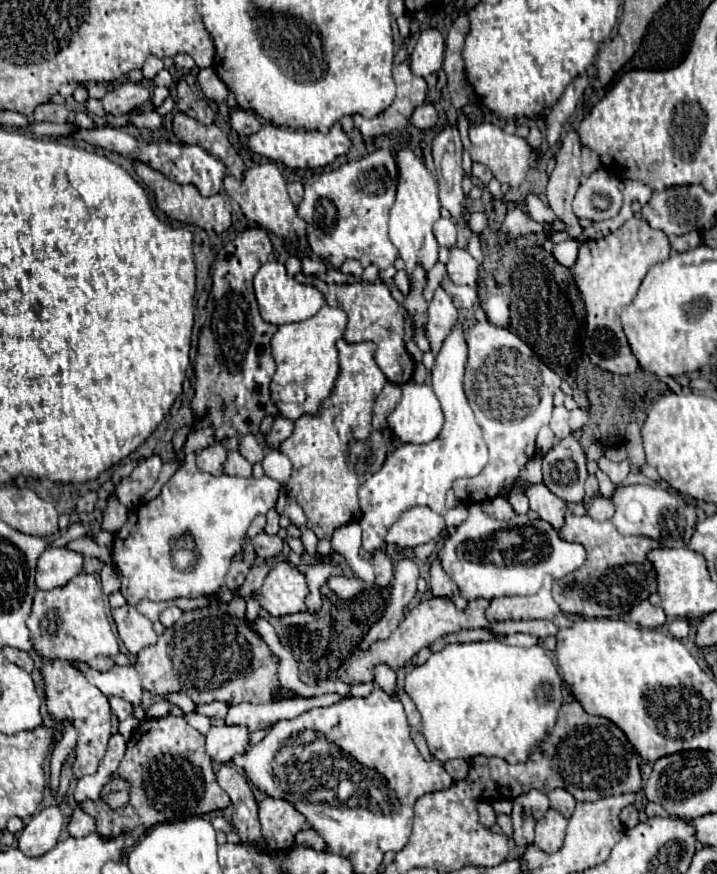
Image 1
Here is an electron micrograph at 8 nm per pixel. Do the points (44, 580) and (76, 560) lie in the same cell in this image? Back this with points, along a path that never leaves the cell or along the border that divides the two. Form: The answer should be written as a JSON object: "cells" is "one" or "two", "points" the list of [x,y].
{"cells":"one","points":[[61,575]]}

